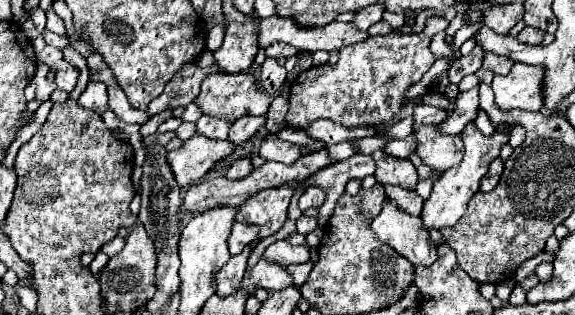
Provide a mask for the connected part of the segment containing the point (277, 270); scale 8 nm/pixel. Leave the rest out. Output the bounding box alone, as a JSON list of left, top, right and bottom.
[238,259,292,295]

